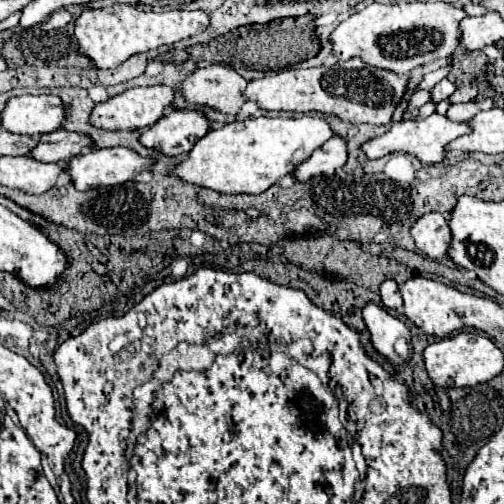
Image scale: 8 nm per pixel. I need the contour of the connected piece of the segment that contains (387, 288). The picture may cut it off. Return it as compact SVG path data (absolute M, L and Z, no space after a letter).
M385 279L385 281L381 283L379 293L381 293L381 301L383 301L383 305L385 305L387 309L401 309L401 307L403 307L403 297L401 297L401 293L399 293L397 281Z

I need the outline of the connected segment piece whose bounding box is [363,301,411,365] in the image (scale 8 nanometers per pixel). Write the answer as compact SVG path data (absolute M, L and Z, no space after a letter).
M369 301L365 307L363 307L363 319L365 319L365 325L371 333L371 343L375 345L375 349L385 355L393 365L399 365L401 359L399 355L395 353L395 341L399 337L411 339L411 333L409 329L405 327L403 321L399 321L397 317L389 315L389 311L373 301Z

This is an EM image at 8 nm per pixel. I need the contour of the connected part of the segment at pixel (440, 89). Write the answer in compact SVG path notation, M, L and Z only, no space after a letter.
M443 79L441 83L437 83L435 87L433 87L433 95L431 95L431 101L433 103L439 103L441 99L445 99L445 97L449 97L449 95L453 95L457 91L457 85L453 83L453 81L449 81L449 79Z

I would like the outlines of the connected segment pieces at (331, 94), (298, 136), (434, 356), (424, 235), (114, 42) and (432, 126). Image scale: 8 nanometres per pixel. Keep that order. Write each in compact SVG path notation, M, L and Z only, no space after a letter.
M361 59L339 61L333 67L313 67L313 69L281 69L271 77L249 81L245 89L247 101L259 103L267 111L297 111L297 113L333 113L343 121L351 123L391 123L395 107L407 93L409 77L397 75L387 69L369 67Z
M303 115L297 119L251 117L245 121L233 121L199 139L189 151L187 161L181 161L173 173L183 181L219 193L263 193L285 175L291 175L297 165L307 161L311 153L333 135L335 133L329 121L313 115Z
M461 331L427 345L425 367L433 383L439 387L471 387L489 381L503 371L503 353L481 331Z
M425 213L413 223L411 237L415 239L415 245L421 253L431 259L441 259L447 255L451 231L447 219L441 213Z
M113 5L113 9L89 9L75 21L75 37L79 51L85 53L99 69L119 67L123 61L137 53L157 49L161 45L173 45L181 39L193 37L209 27L209 11L197 9L173 9L163 13L139 11L133 5Z
M433 113L427 119L413 119L413 121L393 123L393 127L383 137L377 137L375 141L367 141L367 145L363 145L363 151L369 159L377 159L377 157L383 157L383 155L393 153L393 151L403 151L403 153L419 157L427 165L433 165L433 163L441 163L447 157L447 145L453 139L457 139L457 137L469 133L469 131L471 131L469 123L465 123L465 121L457 123L457 121L449 119L447 115Z

